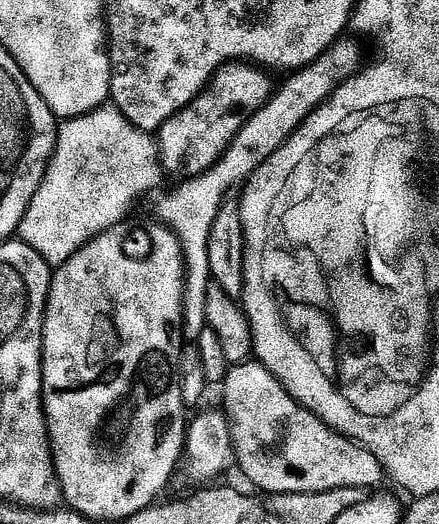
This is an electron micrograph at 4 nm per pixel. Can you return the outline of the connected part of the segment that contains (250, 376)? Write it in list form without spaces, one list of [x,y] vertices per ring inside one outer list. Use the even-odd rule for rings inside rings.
[[[259,362],[238,364],[227,369],[228,377],[224,380],[223,409],[228,413],[232,425],[232,447],[234,460],[244,471],[244,476],[261,493],[272,492],[325,492],[338,490],[342,486],[358,486],[375,490],[383,480],[386,471],[379,458],[369,448],[349,440],[346,436],[332,431],[310,410],[306,410]]]

